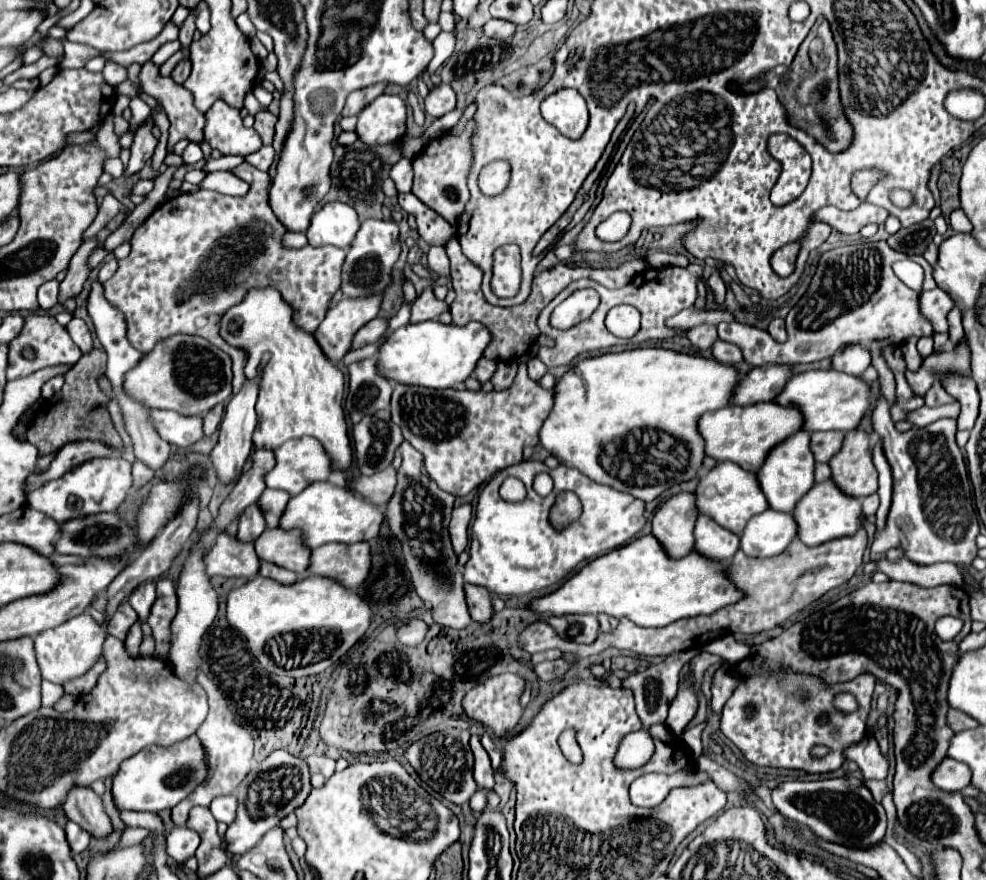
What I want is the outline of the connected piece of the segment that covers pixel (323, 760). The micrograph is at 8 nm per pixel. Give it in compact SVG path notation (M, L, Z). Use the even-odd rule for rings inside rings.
M313 756L309 764L311 764L311 772L321 772L325 778L331 778L335 772L335 760L327 756Z

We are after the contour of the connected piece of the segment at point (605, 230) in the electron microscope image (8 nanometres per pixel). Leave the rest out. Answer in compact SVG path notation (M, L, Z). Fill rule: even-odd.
M615 212L605 222L599 224L597 236L601 240L611 240L611 242L619 240L619 238L623 238L627 234L629 224L631 224L631 218L625 212Z

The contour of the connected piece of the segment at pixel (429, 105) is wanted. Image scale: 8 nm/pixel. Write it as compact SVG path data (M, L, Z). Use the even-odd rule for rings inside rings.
M437 84L429 90L425 98L425 112L433 118L441 118L443 114L455 108L455 92L447 84Z

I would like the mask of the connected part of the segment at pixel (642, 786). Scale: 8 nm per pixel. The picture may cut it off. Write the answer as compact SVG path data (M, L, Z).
M695 770L695 774L677 772L677 774L671 774L671 776L645 774L630 785L629 796L635 806L653 808L653 806L659 806L673 788L695 786L695 784L705 782L705 780L709 780L709 776L705 772L699 772L699 770Z

